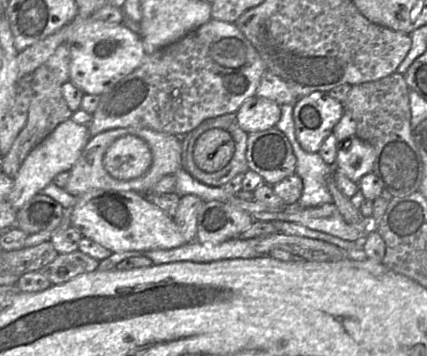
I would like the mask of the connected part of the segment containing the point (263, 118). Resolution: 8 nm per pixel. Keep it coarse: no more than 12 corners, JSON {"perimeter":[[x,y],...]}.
{"perimeter":[[253,96],[235,116],[249,134],[275,127],[281,108]]}

